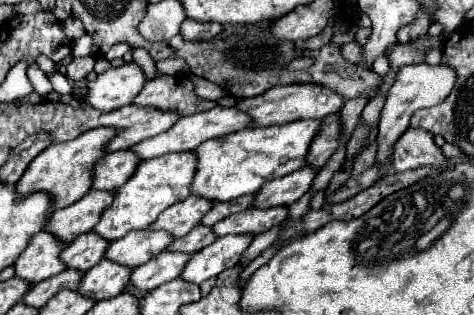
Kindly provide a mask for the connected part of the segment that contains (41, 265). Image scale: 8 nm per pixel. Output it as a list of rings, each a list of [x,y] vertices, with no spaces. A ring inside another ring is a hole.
[[[50,232],[36,234],[14,264],[16,276],[32,284],[38,284],[44,278],[50,278],[60,270],[66,270],[66,264],[60,260],[60,252],[64,246],[66,242],[60,242]]]

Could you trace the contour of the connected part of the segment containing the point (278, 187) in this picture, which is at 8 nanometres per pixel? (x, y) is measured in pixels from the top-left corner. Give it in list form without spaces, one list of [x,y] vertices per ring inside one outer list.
[[[304,166],[288,176],[270,180],[256,192],[254,208],[272,208],[272,206],[290,206],[296,202],[310,186],[318,170],[314,166]]]

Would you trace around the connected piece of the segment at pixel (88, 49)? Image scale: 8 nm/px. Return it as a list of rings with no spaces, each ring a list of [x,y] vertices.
[[[84,34],[72,42],[72,56],[88,56],[88,54],[94,54],[92,52],[92,38],[88,34]]]

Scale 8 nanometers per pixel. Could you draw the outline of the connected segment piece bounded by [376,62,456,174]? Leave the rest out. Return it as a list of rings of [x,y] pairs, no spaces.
[[[410,64],[410,66],[402,66],[398,70],[398,76],[396,76],[396,82],[392,84],[390,92],[388,92],[388,98],[386,98],[386,104],[382,108],[382,114],[380,114],[380,124],[378,124],[378,156],[376,160],[384,164],[384,174],[392,172],[392,166],[390,166],[390,154],[392,154],[392,144],[400,138],[400,134],[408,128],[410,124],[410,118],[412,114],[418,110],[418,108],[432,108],[440,102],[444,102],[448,98],[448,94],[452,92],[454,88],[454,82],[456,82],[456,72],[446,66],[446,64]]]

